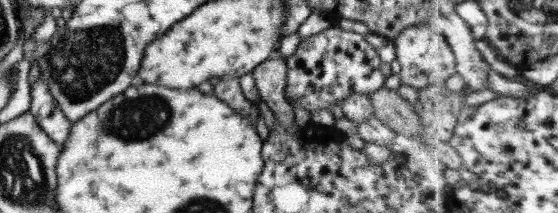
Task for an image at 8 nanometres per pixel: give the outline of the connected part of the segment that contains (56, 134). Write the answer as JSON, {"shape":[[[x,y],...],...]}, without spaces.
{"shape":[[[41,74],[35,84],[30,86],[31,107],[29,111],[34,115],[40,128],[60,146],[68,138],[72,122],[64,116],[54,95],[50,95]]]}

